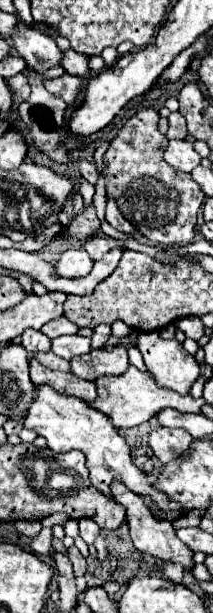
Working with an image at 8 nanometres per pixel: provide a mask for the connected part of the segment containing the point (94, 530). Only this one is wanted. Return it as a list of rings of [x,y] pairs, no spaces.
[[[82,518],[78,524],[80,524],[80,536],[82,536],[82,540],[84,540],[88,546],[92,546],[94,540],[98,538],[98,534],[100,534],[98,524],[92,522],[90,518]]]

